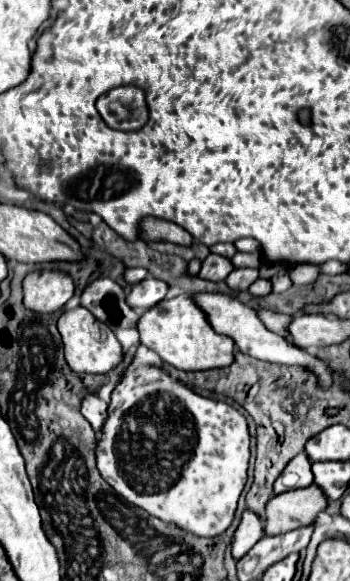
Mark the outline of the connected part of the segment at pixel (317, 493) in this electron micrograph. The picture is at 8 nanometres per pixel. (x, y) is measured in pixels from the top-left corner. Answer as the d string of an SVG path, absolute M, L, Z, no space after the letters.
M316 484L302 490L278 494L266 506L264 532L276 536L302 526L310 526L316 522L318 514L326 510L326 506L328 498Z

